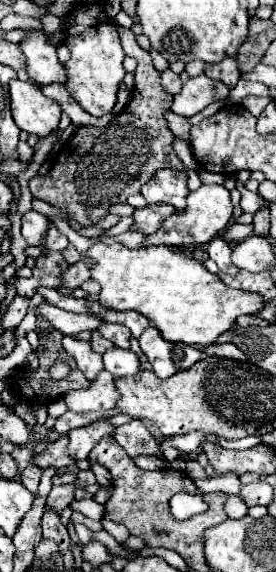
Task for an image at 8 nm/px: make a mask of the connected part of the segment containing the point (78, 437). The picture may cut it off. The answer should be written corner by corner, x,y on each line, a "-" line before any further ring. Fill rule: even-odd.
96,421
92,425
74,429
68,433
70,443
68,443
68,455
74,457
74,461
82,461
88,459
88,453
92,451
92,447
104,437
104,435
112,435
112,425
106,421

